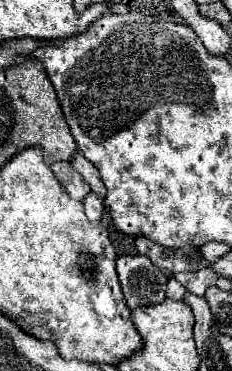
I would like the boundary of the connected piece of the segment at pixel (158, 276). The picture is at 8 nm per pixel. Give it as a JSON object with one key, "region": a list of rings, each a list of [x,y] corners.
{"region":[[[122,254],[116,260],[116,272],[130,310],[164,302],[166,274],[156,268],[148,256]]]}

